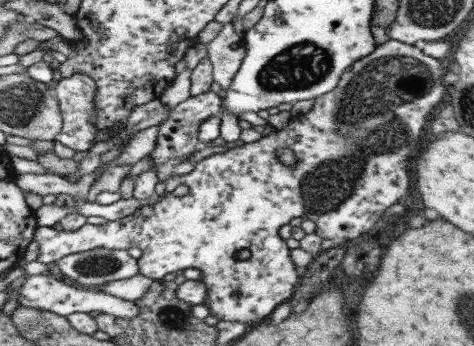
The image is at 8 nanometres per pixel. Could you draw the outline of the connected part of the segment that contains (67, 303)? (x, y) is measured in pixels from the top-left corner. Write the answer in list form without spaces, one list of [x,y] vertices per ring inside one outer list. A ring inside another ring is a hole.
[[[43,274],[26,275],[26,279],[17,294],[17,305],[18,307],[45,310],[65,317],[76,312],[86,312],[93,315],[107,313],[119,319],[132,319],[140,313],[140,306],[135,300],[117,298],[117,296],[105,294],[102,291],[78,289],[70,284],[65,284],[59,279],[55,279],[53,276]]]

